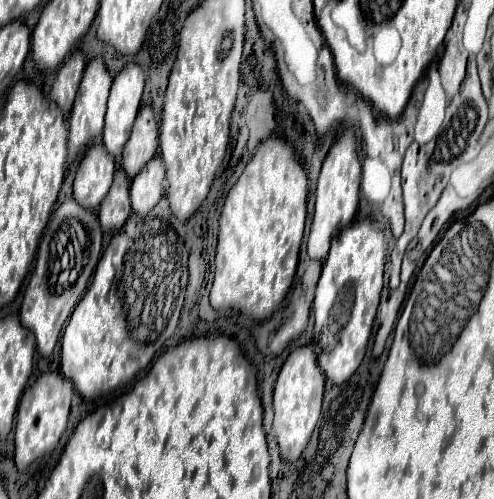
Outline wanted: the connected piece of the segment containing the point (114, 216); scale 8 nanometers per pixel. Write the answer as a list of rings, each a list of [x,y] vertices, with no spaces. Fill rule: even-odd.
[[[118,167],[114,173],[114,185],[110,187],[110,193],[106,195],[106,201],[102,201],[98,209],[98,219],[104,231],[114,231],[124,225],[124,221],[130,215],[130,197],[128,197],[128,177]]]

